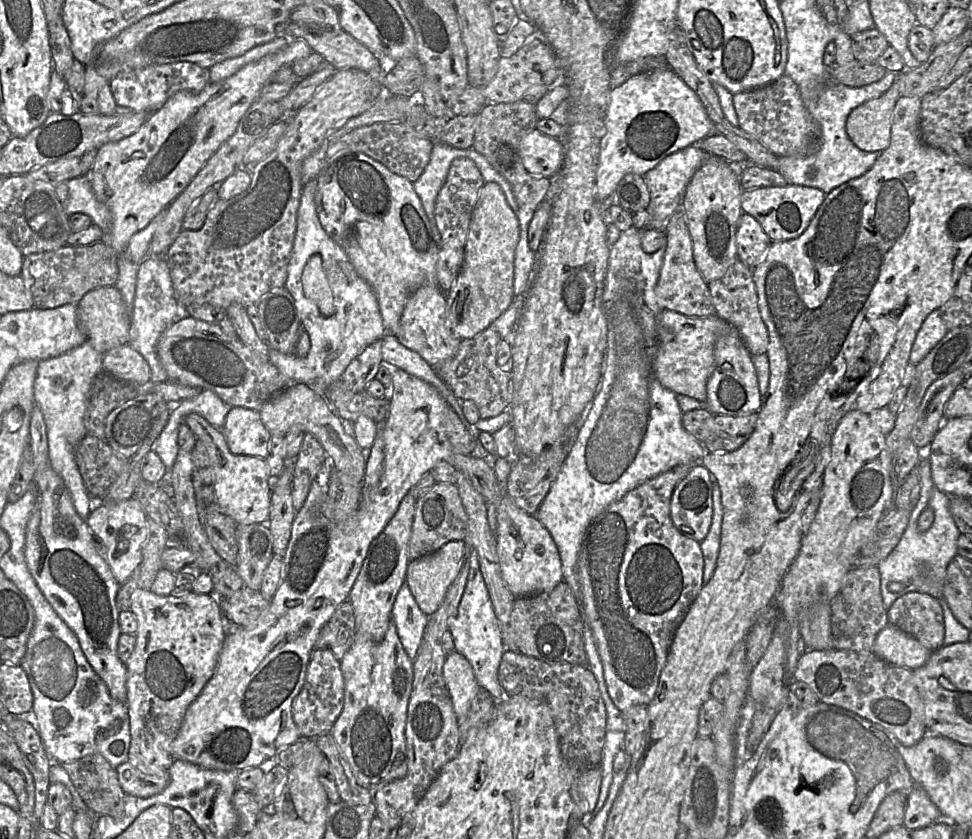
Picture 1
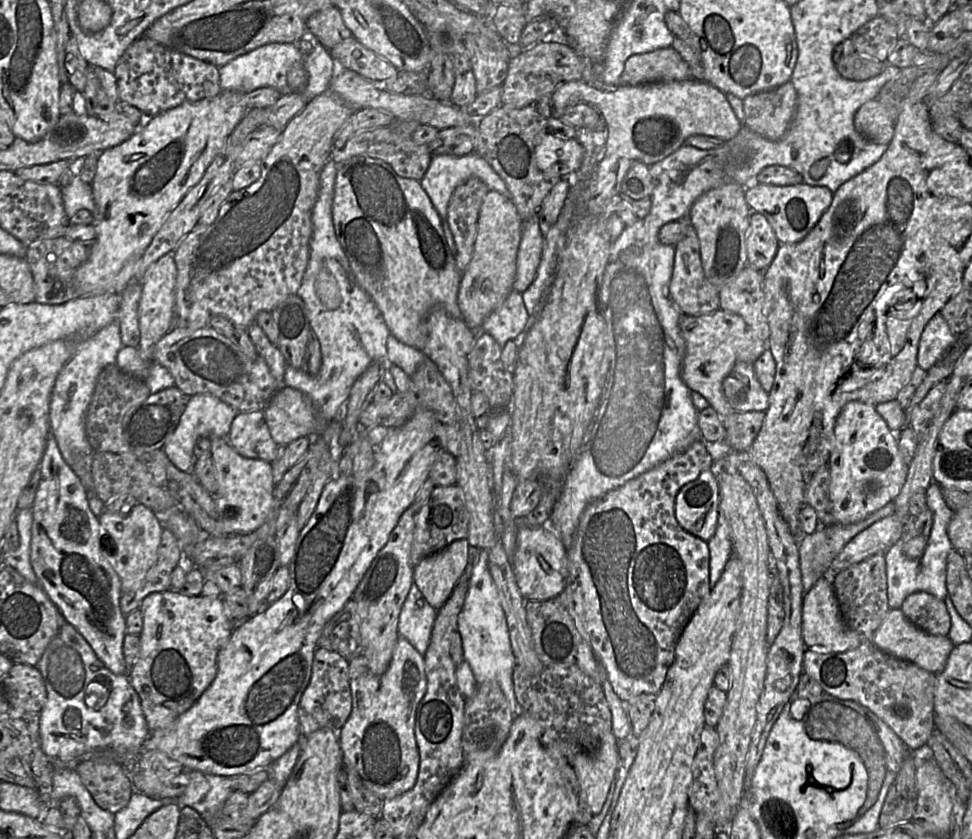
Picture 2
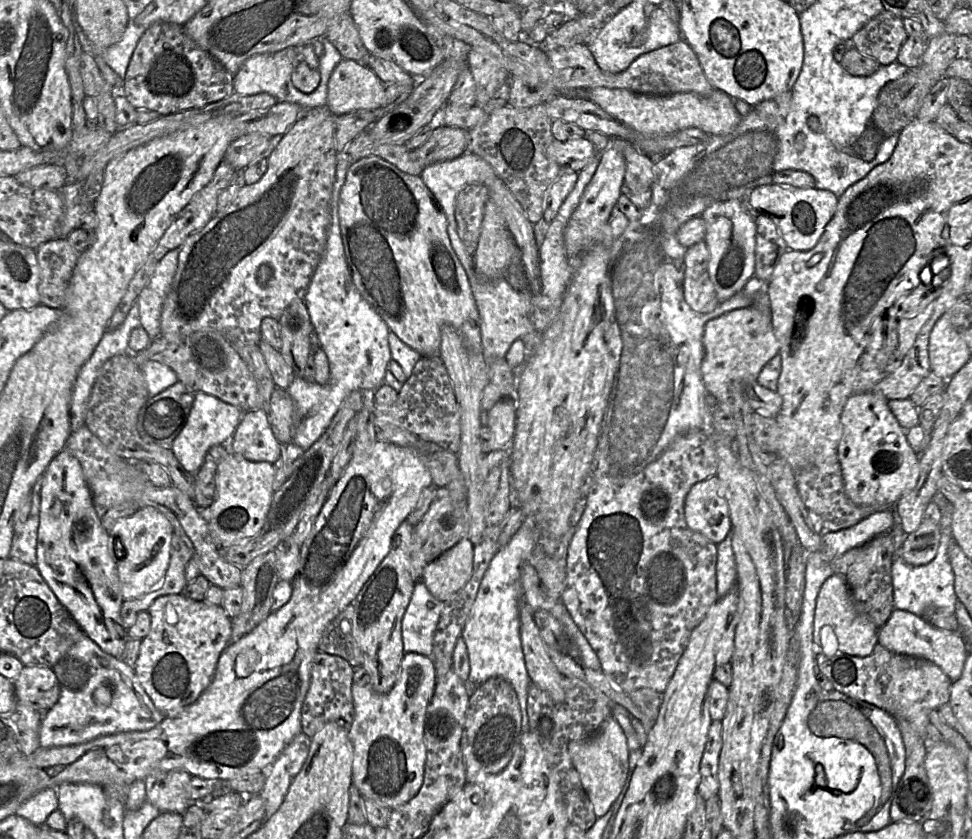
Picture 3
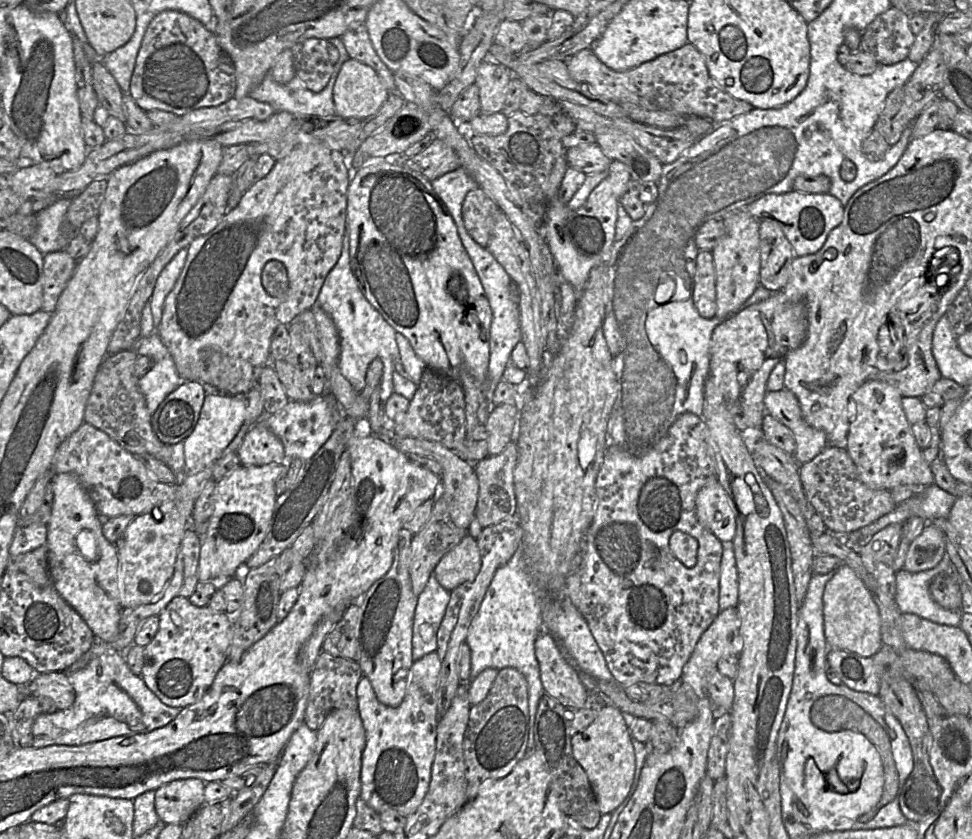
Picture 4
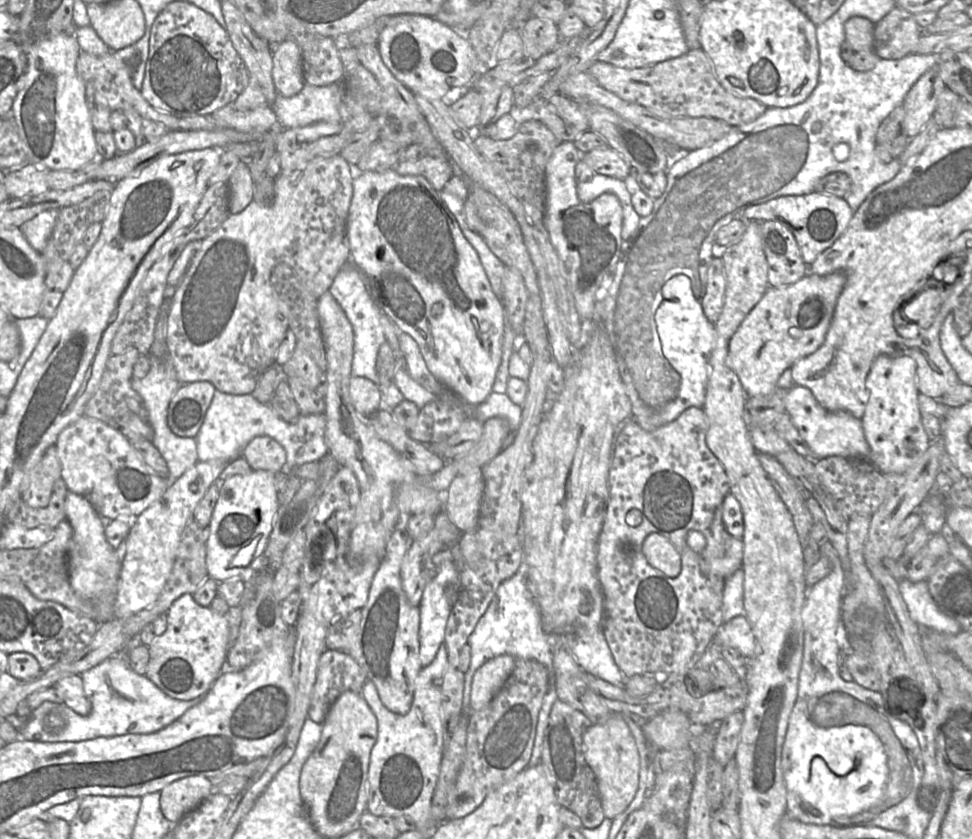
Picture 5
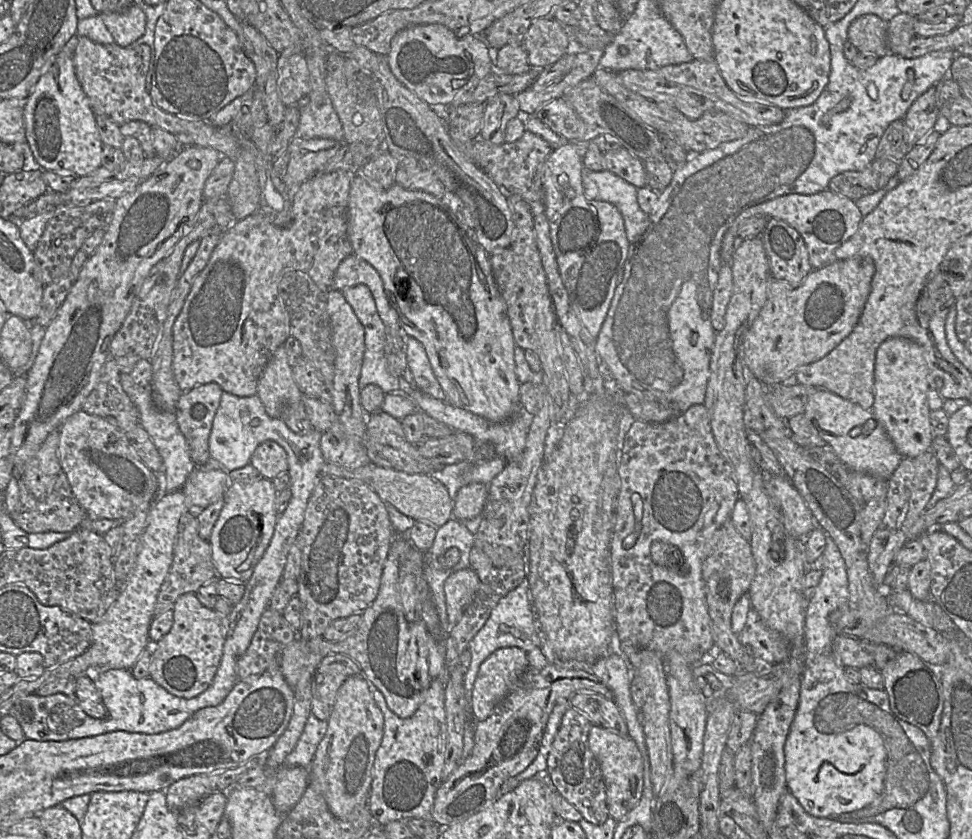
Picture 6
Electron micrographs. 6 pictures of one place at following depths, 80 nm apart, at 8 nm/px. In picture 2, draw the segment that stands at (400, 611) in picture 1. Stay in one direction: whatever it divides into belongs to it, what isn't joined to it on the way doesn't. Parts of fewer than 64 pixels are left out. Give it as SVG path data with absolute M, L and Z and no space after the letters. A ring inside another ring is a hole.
M413 584L399 615L398 631L423 656L429 646L437 614L438 610L427 603Z

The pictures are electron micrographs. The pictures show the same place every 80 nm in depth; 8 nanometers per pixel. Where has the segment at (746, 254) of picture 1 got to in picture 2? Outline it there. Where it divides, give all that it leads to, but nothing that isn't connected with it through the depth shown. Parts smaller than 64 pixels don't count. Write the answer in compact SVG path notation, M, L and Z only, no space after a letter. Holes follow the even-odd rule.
M753 212L746 236L748 266L763 273L772 263L780 242L765 216Z

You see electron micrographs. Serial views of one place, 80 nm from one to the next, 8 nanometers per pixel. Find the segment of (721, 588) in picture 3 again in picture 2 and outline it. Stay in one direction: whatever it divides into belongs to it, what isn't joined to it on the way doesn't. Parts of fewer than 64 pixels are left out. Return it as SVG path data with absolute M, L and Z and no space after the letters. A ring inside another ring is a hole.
M719 510L715 534L708 541L708 546L710 552L709 581L712 589L721 577L728 560L733 555L730 527L721 510Z

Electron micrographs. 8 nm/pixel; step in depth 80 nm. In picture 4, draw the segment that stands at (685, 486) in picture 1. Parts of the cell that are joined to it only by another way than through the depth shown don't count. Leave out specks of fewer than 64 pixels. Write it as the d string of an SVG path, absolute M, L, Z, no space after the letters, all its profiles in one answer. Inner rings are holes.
M719 482L709 483L699 490L696 497L696 513L699 522L721 542L733 542L737 512Z

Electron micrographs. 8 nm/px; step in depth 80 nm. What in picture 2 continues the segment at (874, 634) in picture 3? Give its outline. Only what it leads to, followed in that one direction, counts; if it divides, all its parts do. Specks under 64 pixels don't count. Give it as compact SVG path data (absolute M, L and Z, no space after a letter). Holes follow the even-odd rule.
M823 577L804 596L802 633L805 646L822 653L842 653L858 648L864 639L847 627L841 615L831 577Z

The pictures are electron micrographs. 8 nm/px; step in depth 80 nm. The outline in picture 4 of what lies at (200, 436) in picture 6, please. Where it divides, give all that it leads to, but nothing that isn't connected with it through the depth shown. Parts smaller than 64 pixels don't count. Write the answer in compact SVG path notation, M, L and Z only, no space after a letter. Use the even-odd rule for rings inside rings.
M184 381L151 413L151 425L165 445L183 442L194 430L208 393L200 381Z

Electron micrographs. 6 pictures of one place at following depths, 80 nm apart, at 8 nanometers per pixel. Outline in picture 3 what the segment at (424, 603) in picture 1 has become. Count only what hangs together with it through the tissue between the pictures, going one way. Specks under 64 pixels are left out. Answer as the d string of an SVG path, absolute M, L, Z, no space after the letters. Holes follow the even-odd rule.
M464 538L425 567L421 582L437 600L446 602L470 580L473 557L474 544Z

